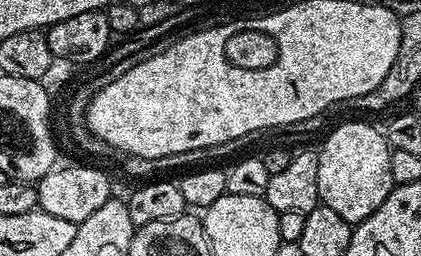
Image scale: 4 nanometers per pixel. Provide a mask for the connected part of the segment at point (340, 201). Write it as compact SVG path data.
M352 120L349 124L340 124L324 140L324 145L318 148L318 194L320 195L320 204L325 208L342 214L346 222L350 225L357 225L392 193L393 182L390 174L390 154L392 148L388 143L387 135L380 132L372 124L363 124L360 120Z

